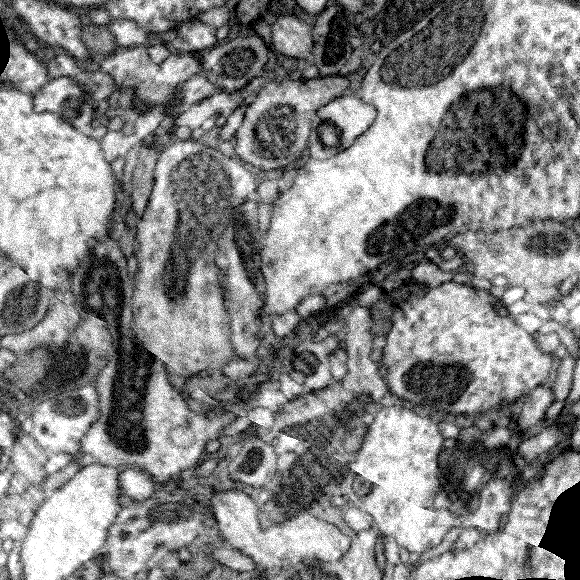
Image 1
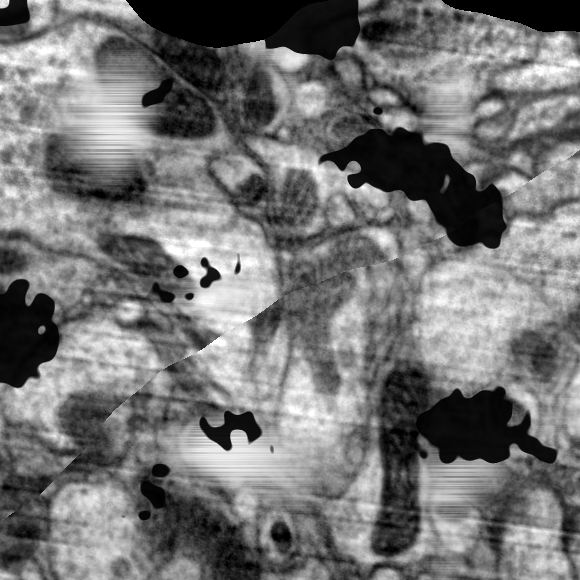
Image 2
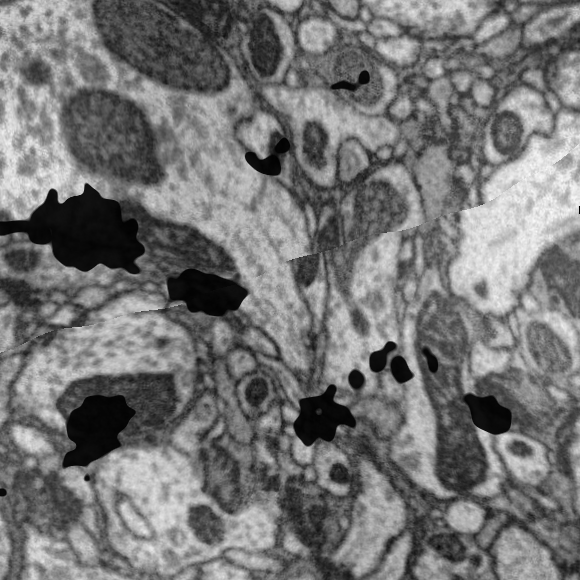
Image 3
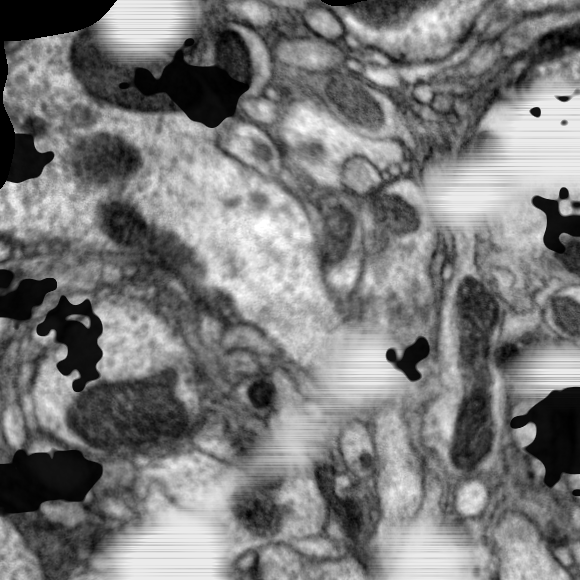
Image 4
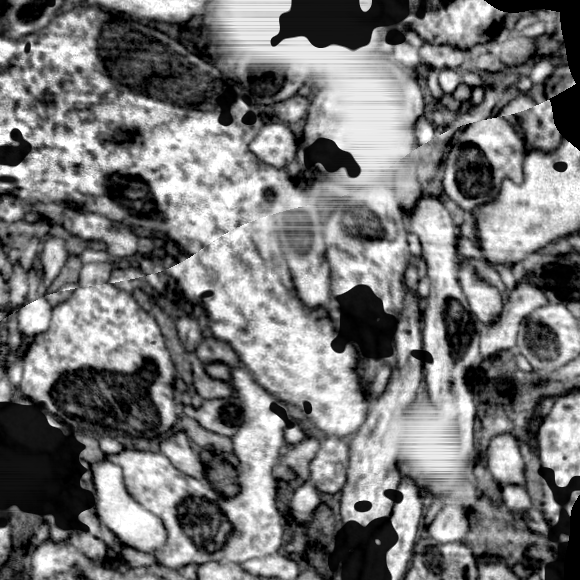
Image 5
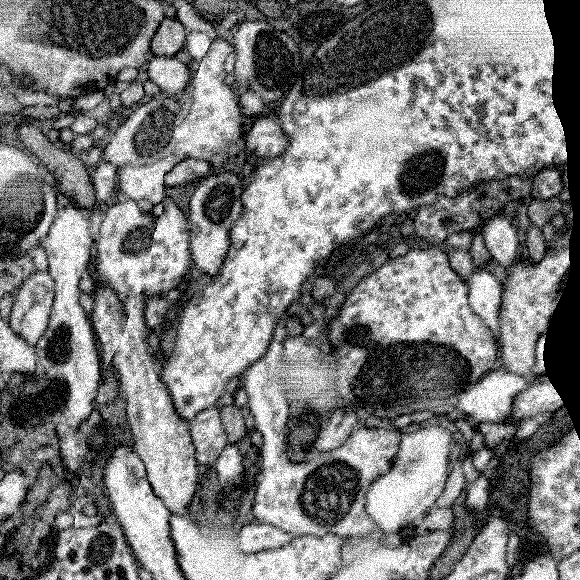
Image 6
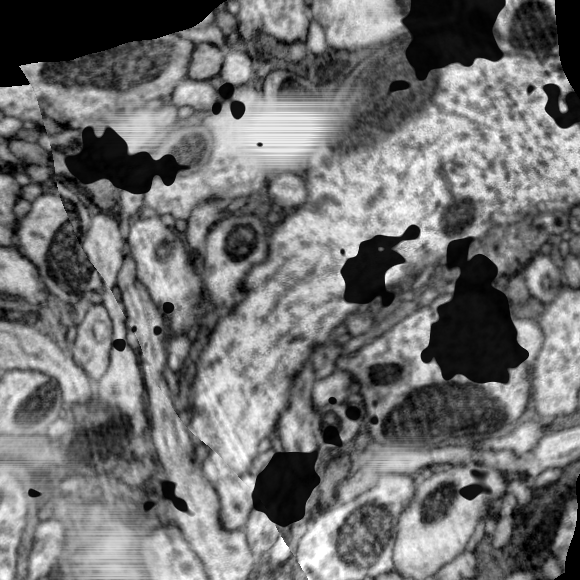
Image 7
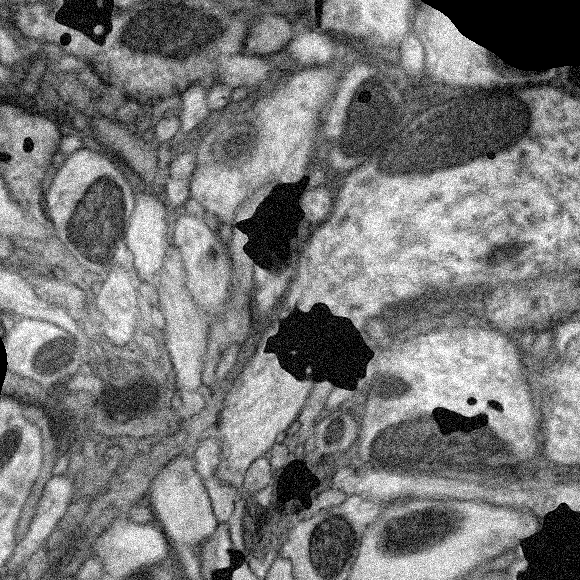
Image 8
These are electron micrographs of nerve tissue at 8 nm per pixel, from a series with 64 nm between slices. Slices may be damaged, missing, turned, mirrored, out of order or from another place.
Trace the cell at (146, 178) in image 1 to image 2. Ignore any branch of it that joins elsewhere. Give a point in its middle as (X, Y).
(413, 239)

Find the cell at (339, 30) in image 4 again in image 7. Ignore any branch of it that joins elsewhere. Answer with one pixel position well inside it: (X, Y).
(206, 66)

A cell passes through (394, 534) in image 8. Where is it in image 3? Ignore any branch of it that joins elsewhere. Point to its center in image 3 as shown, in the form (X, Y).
(132, 521)

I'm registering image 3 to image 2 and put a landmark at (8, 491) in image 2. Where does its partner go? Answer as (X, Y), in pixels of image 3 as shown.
(19, 486)

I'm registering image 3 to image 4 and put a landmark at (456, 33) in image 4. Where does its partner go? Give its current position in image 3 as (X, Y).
(481, 12)

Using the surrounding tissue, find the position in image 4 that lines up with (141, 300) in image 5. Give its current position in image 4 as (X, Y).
(159, 303)

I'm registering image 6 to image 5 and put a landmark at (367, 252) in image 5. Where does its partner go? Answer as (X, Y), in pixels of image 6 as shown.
(141, 267)

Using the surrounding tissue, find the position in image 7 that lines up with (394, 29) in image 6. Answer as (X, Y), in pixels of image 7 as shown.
(401, 74)

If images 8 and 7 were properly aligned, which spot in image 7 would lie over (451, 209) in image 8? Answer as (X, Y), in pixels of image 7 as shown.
(405, 179)

